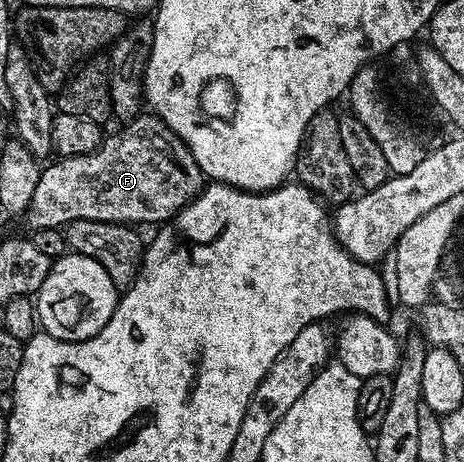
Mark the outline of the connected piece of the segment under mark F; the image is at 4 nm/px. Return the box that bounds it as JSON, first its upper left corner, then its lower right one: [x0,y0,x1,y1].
[25,112,205,231]

